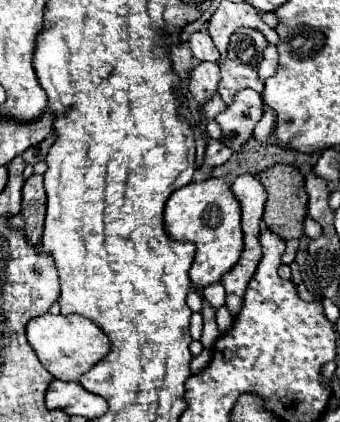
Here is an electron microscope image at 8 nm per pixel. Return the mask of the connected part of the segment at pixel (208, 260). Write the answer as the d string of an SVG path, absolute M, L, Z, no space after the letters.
M205 179L177 189L165 205L165 231L171 239L189 241L197 247L193 265L189 269L193 289L203 289L221 277L237 263L243 251L241 207L231 195L231 187L221 179Z

